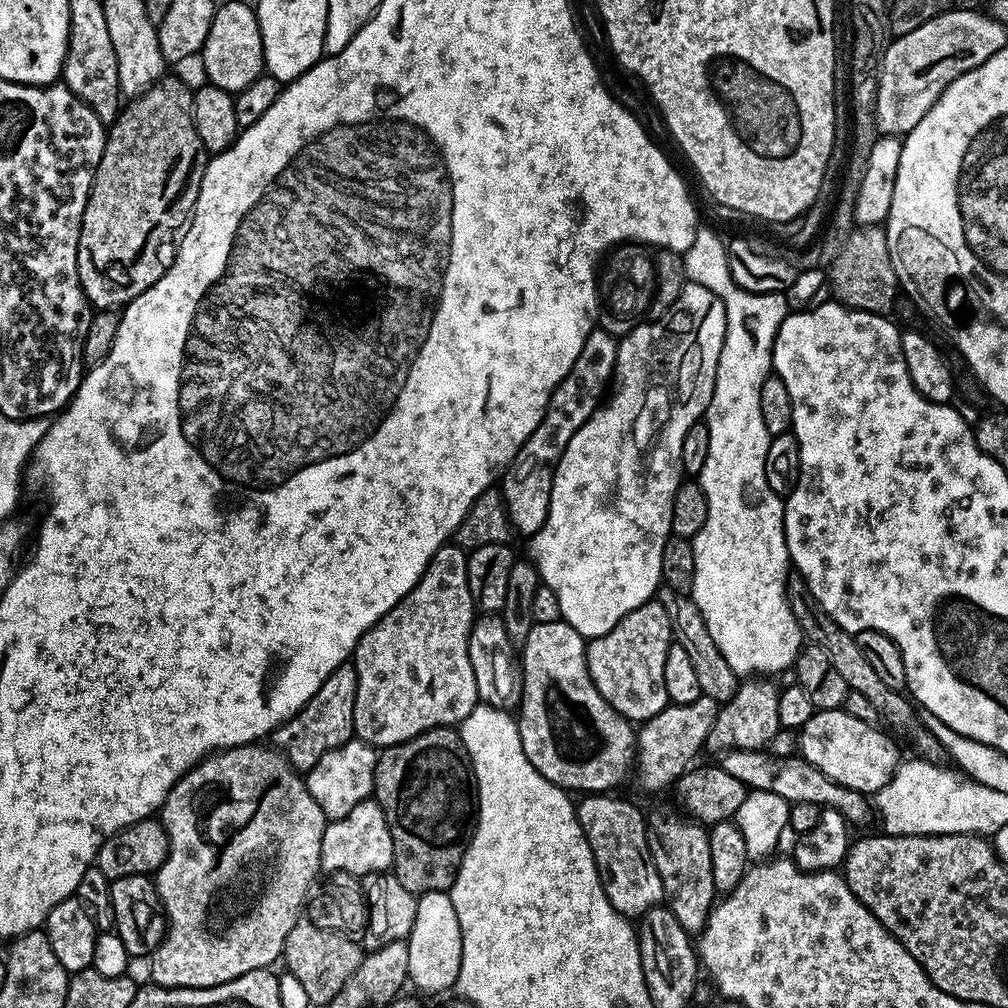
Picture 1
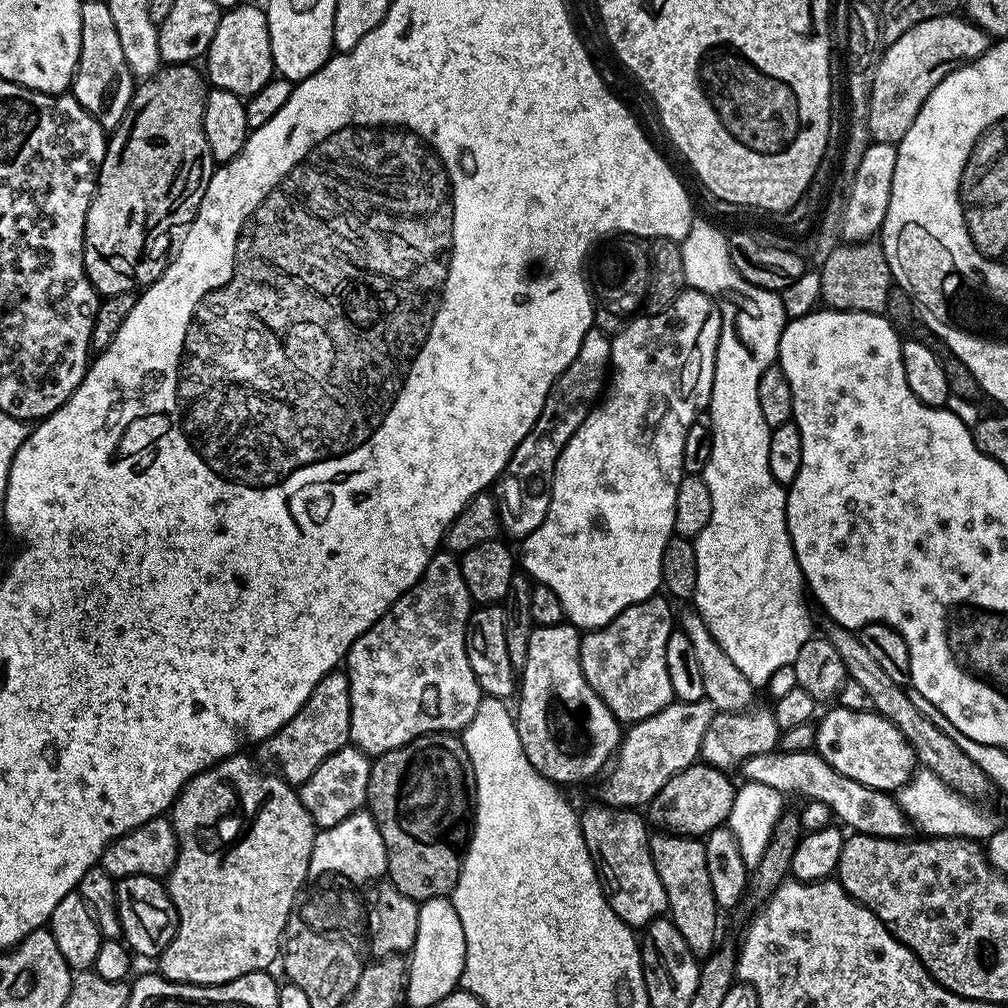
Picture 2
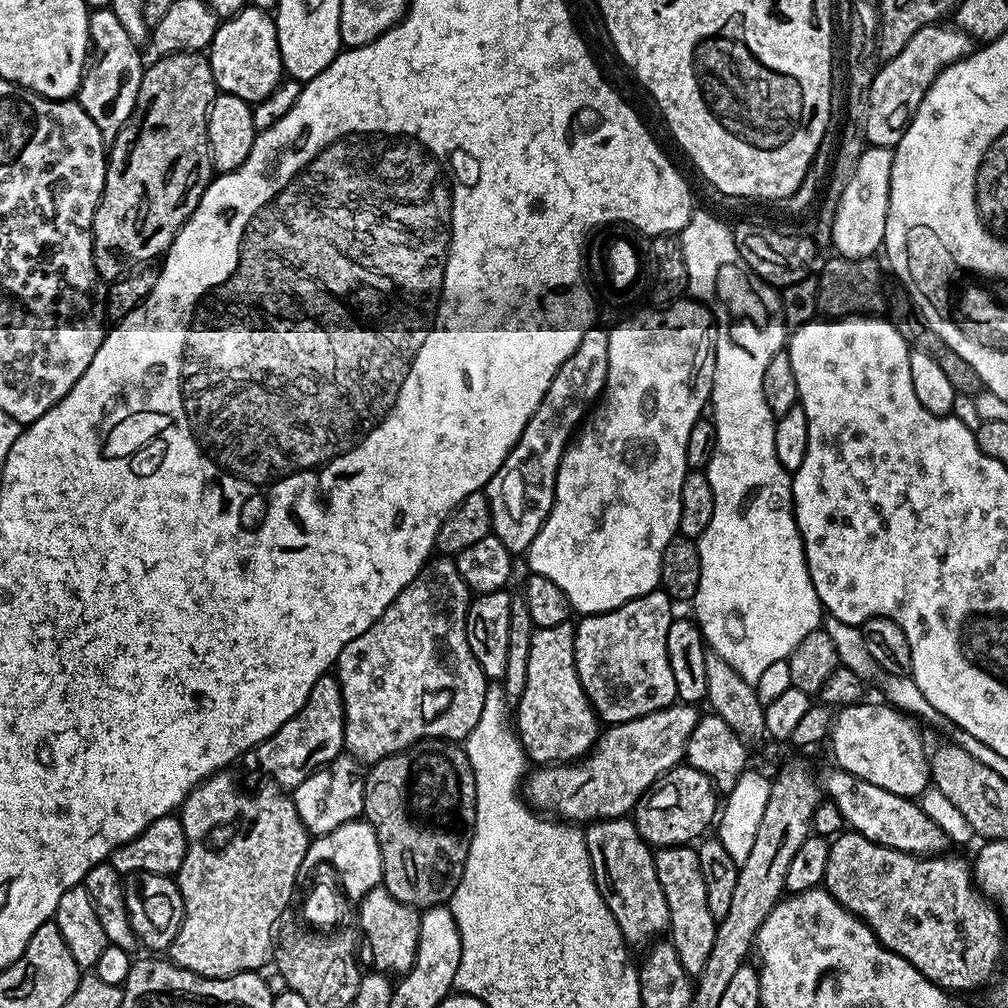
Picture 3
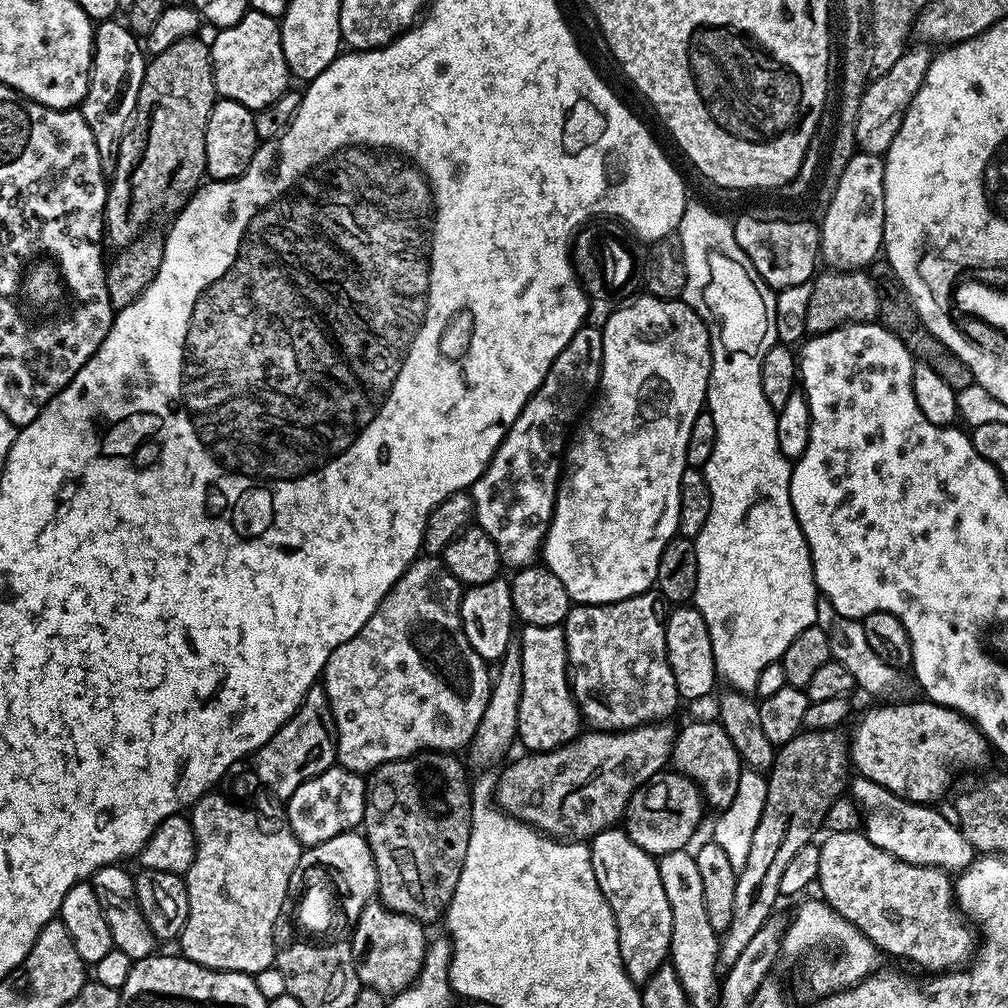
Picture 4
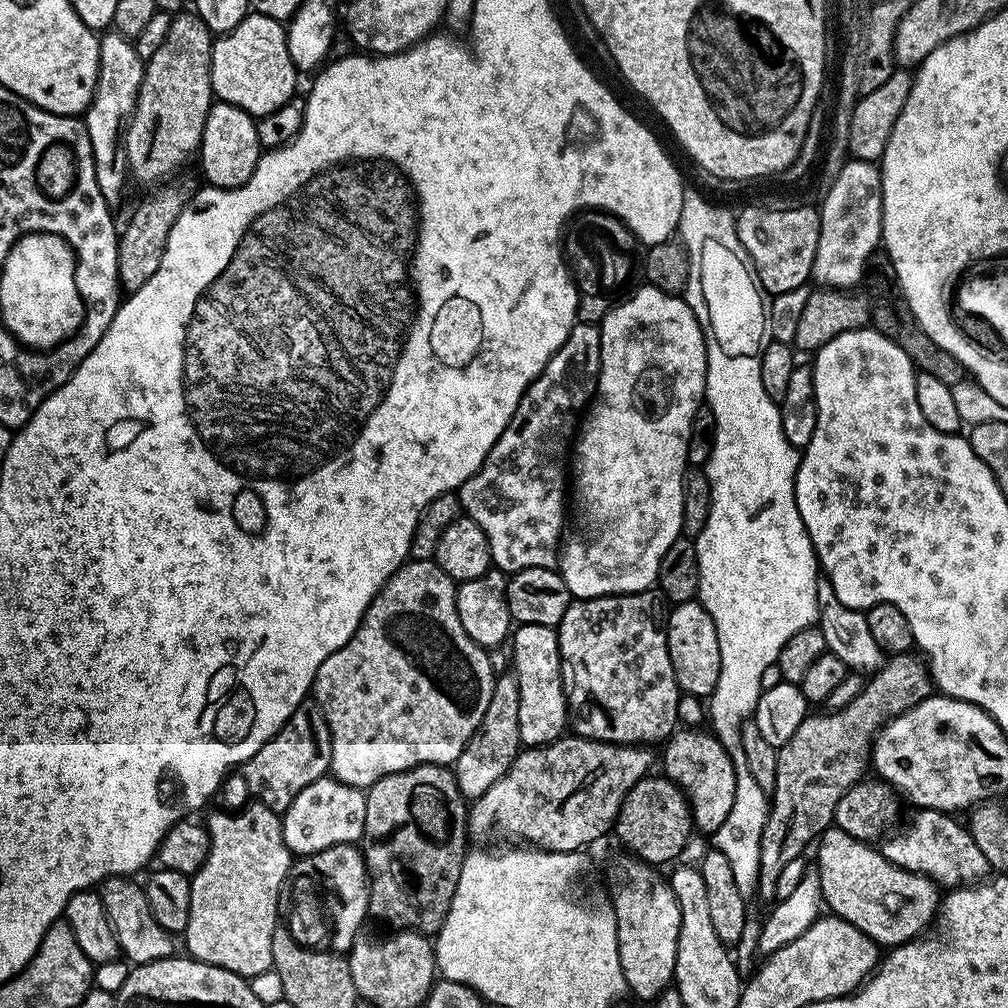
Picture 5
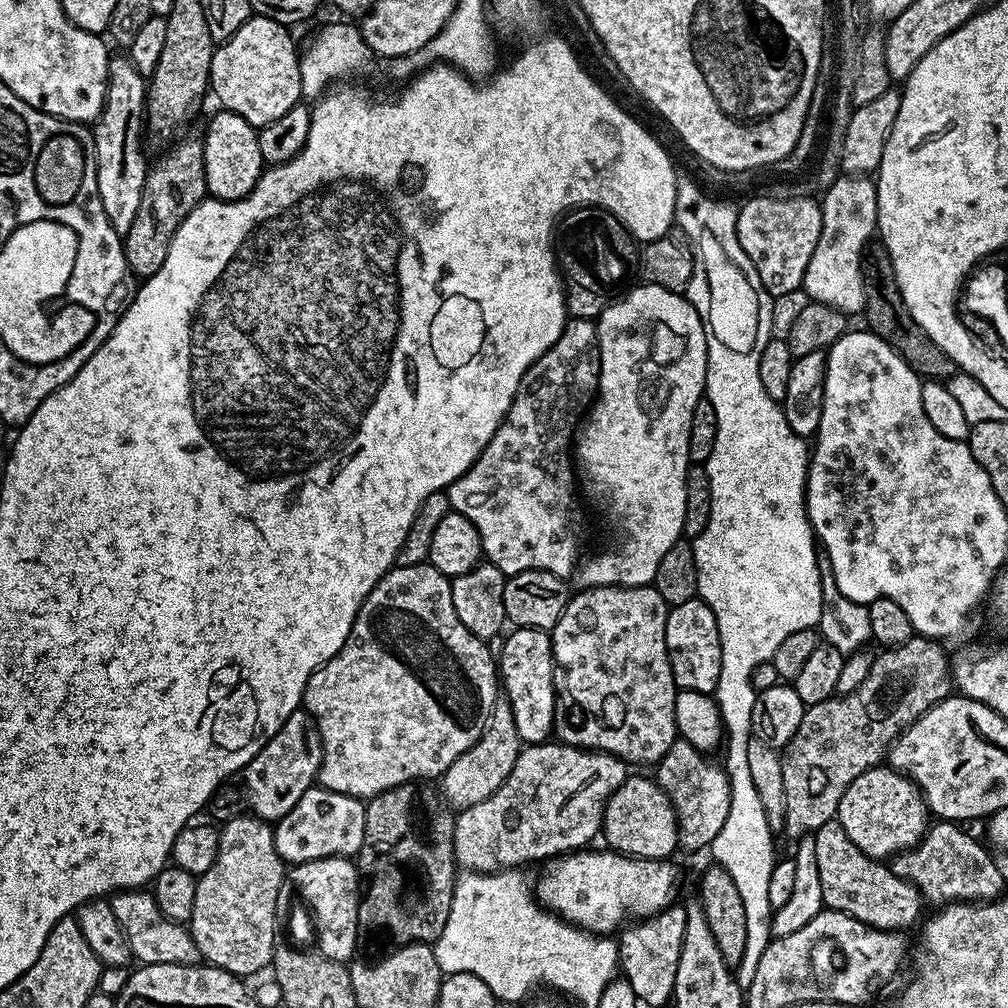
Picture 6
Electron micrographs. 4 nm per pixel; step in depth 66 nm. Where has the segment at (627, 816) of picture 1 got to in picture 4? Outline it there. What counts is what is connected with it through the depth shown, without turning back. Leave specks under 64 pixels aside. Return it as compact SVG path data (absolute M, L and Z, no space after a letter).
M620 826L607 828L591 837L590 847L598 886L606 902L610 902L618 926L618 946L624 969L637 986L643 986L669 959L672 933L670 902L666 902L666 890L662 890L657 857L642 850L642 846L634 846Z

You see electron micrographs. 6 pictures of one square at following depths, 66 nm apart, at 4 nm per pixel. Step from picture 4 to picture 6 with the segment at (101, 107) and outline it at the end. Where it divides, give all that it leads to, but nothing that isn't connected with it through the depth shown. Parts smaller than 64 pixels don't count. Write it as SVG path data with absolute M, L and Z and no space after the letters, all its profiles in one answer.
M113 55L108 61L108 83L104 95L104 109L94 121L94 131L90 136L90 144L94 149L96 177L98 178L98 194L102 198L102 210L106 210L106 218L110 226L118 233L130 230L134 222L134 214L138 214L138 202L144 189L144 180L148 177L144 152L140 149L140 132L146 128L146 78L138 70L134 70L134 62L127 55Z

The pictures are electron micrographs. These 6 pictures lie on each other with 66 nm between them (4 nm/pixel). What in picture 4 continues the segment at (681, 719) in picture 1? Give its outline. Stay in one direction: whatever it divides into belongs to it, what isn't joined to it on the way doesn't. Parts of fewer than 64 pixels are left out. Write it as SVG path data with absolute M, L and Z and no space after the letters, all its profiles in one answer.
M668 722L640 724L622 732L588 730L570 743L563 744L561 748L524 754L521 760L514 761L501 776L498 776L494 793L495 803L523 824L540 829L546 836L571 838L576 842L587 841L602 830L619 825L635 792L653 776L665 771L672 758L672 747L677 733L677 729L671 728L670 725Z

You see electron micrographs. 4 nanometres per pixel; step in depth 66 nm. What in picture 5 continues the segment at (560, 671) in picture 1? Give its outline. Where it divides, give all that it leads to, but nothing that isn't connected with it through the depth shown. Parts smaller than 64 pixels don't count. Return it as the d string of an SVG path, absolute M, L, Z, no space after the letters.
M519 625L510 636L510 668L518 678L518 734L521 745L553 744L565 735L568 724L568 702L564 695L564 679L560 676L560 637L557 629Z

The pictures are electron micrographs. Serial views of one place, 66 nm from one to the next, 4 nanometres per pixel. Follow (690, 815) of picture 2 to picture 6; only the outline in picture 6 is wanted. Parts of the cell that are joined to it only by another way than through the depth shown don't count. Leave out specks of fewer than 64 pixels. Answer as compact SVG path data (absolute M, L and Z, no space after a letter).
M629 775L628 779L622 782L622 786L618 786L618 790L614 790L614 794L610 794L610 798L604 807L604 826L602 829L602 840L605 840L607 847L613 852L621 852L623 856L631 856L638 860L667 860L673 854L672 851L677 851L678 848L678 829L676 826L676 813L672 811L672 802L668 795L664 793L663 788L656 783L655 779L644 776Z

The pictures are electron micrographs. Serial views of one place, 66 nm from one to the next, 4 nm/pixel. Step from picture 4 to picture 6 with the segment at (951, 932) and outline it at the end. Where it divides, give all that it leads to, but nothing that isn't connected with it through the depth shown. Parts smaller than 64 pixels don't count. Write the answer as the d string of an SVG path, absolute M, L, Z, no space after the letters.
M834 818L823 824L812 836L812 845L814 846L814 858L818 858L818 878L822 880L822 898L825 909L845 912L848 916L858 918L869 928L881 928L887 932L908 930L916 919L918 919L917 921L921 919L920 891L908 880L895 876L887 863L874 860L862 850L858 850L858 846L854 846L854 842L850 842L846 830L842 830L839 820Z

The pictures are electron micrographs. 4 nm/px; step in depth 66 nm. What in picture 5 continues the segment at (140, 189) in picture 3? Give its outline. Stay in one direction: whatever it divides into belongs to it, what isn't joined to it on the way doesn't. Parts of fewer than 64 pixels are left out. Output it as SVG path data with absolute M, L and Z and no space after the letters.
M192 10L172 16L170 30L158 50L144 65L144 77L136 99L136 111L124 134L128 170L133 181L156 186L167 181L188 159L200 151L202 130L214 103L212 45L214 33Z

